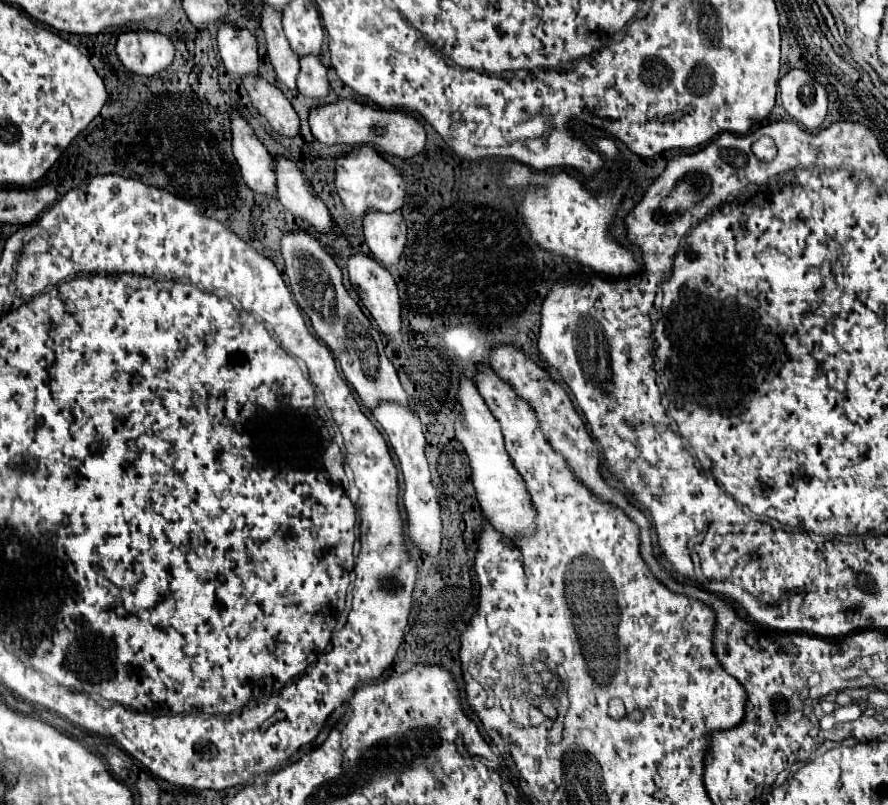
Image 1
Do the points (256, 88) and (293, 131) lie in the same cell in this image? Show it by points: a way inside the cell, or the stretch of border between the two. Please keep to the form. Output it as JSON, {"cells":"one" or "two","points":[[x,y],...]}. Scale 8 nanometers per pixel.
{"cells":"one","points":[[277,105]]}

